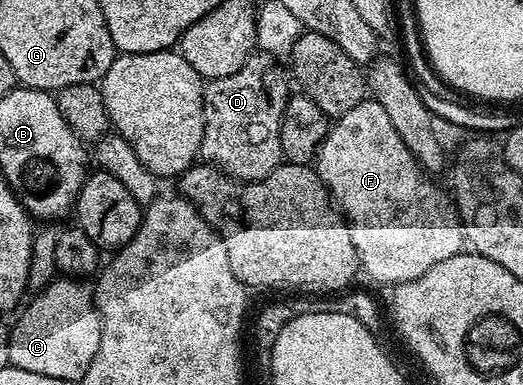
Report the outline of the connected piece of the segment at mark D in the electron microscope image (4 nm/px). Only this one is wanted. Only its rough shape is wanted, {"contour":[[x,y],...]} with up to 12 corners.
{"contour":[[252,54],[202,93],[201,159],[235,180],[283,163],[292,89]]}

